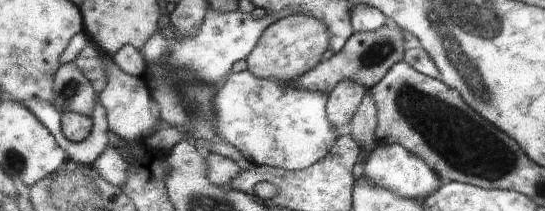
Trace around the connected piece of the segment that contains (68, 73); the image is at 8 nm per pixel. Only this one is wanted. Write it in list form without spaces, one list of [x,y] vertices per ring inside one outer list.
[[[62,64],[53,77],[53,83],[53,103],[60,113],[71,111],[92,117],[92,109],[99,96],[89,78],[76,64]]]

